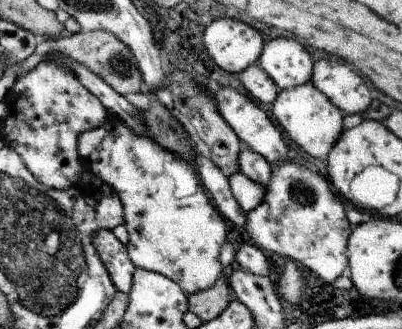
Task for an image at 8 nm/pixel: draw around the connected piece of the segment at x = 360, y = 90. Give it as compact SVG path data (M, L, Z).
M326 59L315 61L311 82L345 115L364 113L372 101L364 79L346 63L332 65Z

